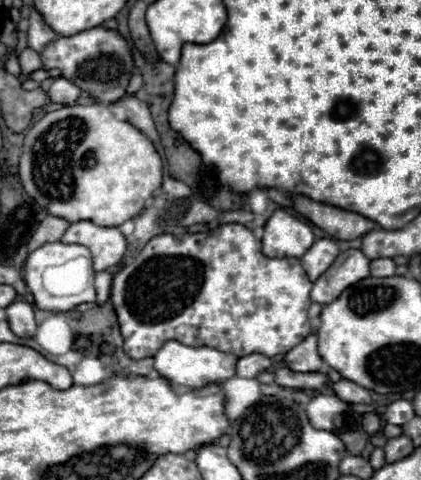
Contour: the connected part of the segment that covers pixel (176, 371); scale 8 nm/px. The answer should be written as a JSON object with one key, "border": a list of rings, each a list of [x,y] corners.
{"border":[[[167,341],[155,355],[155,369],[171,385],[181,385],[187,389],[201,389],[205,385],[221,385],[235,375],[237,357],[233,353],[223,353],[211,347],[187,347],[179,341]]]}

